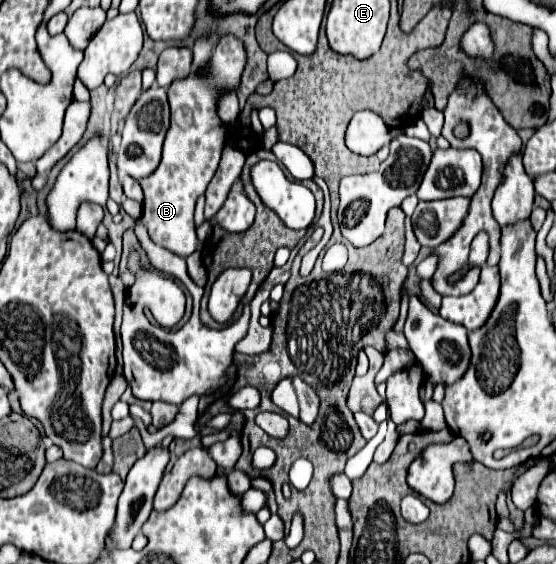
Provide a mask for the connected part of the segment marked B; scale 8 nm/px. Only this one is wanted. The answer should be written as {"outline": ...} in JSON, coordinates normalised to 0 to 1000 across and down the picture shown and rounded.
{"outline":[[[403,64],[392,74],[367,131],[342,131],[338,142],[317,142],[317,149],[302,156],[309,216],[299,234],[284,298],[252,319],[259,337],[259,372],[245,397],[259,397],[281,433],[331,457],[363,440],[363,429],[349,408],[349,365],[392,298],[406,248],[406,223],[388,202],[388,174],[396,163],[421,160],[428,152],[439,110],[439,78],[421,64]]]}

